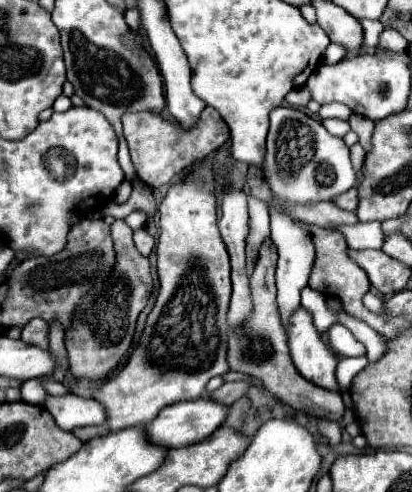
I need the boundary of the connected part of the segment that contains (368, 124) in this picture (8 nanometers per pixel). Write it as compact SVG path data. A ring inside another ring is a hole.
M351 115L349 117L349 125L351 125L351 129L359 135L359 143L361 143L361 147L365 149L365 151L369 151L369 147L371 147L371 131L373 131L373 121L371 119L367 119L367 117L359 117L359 115Z

